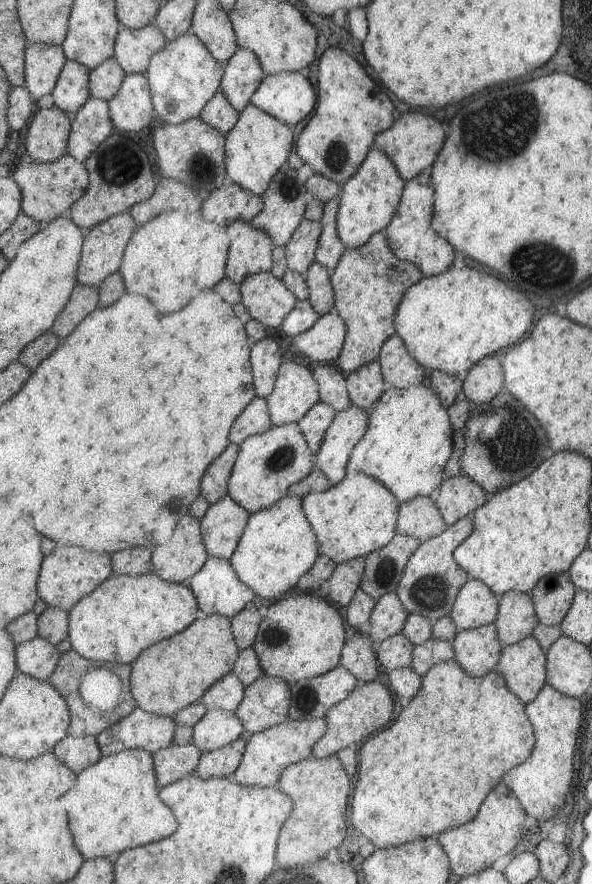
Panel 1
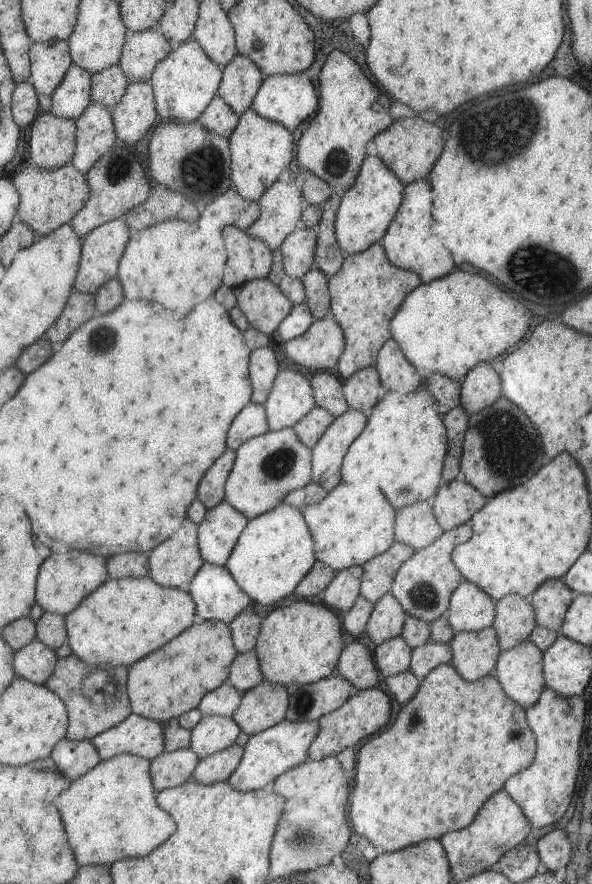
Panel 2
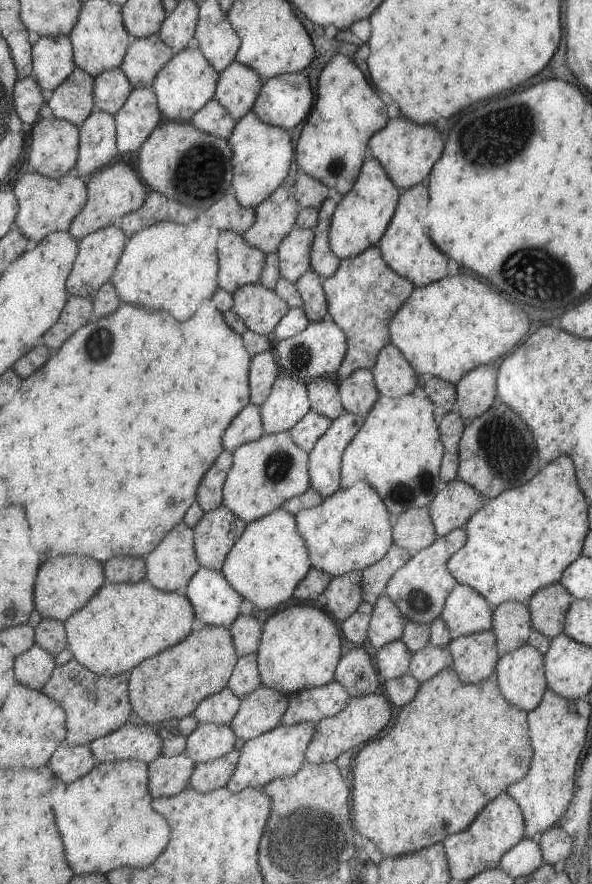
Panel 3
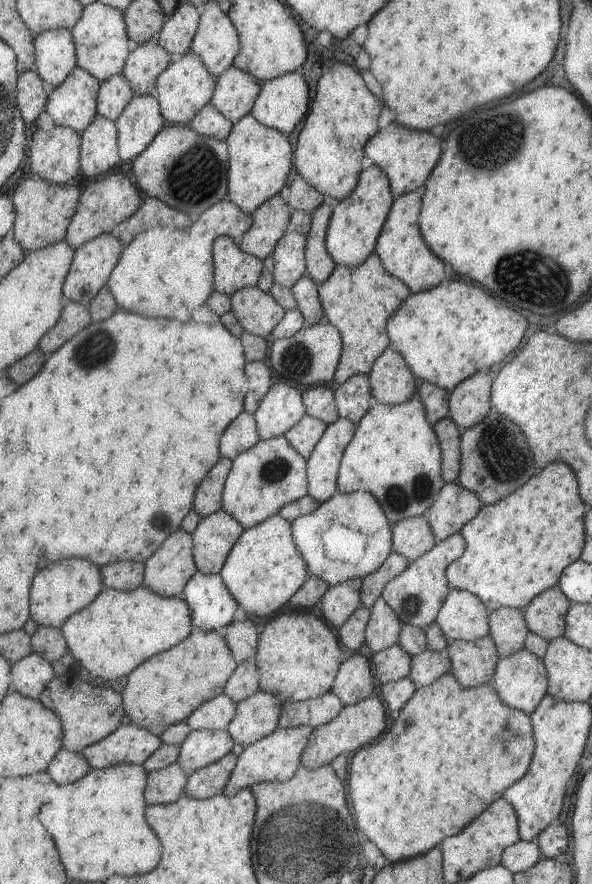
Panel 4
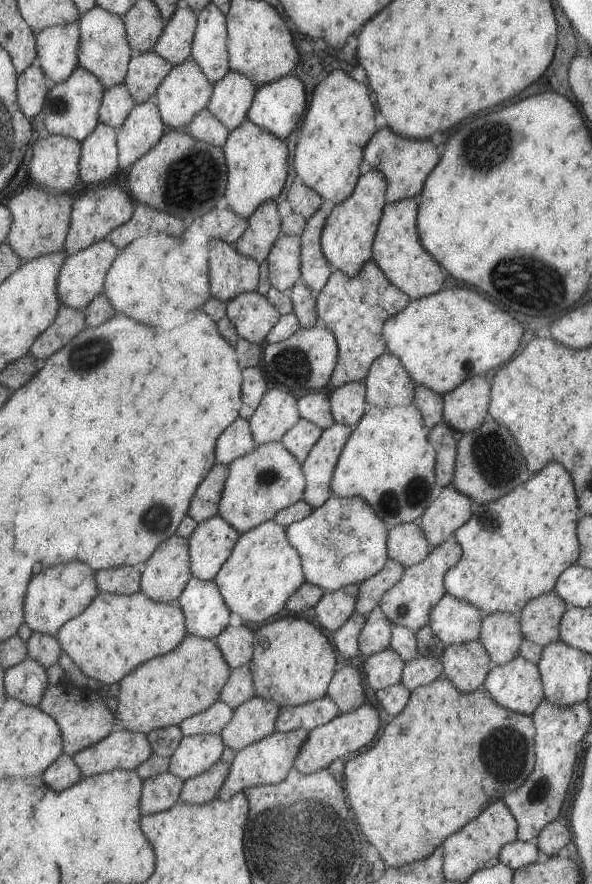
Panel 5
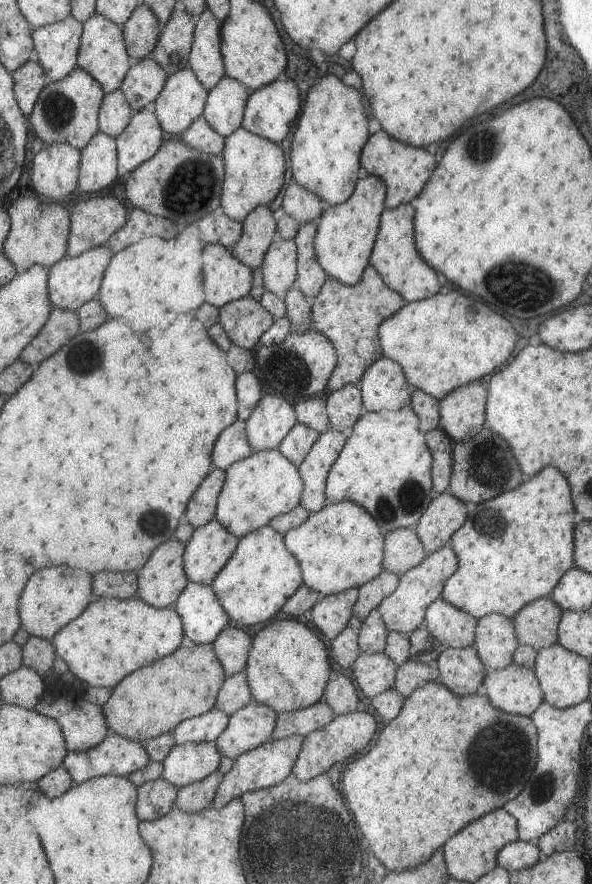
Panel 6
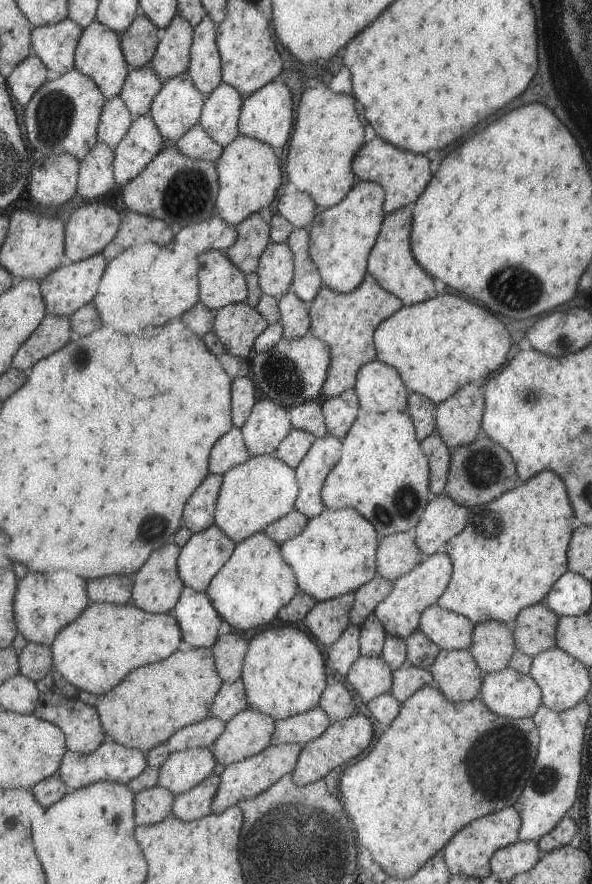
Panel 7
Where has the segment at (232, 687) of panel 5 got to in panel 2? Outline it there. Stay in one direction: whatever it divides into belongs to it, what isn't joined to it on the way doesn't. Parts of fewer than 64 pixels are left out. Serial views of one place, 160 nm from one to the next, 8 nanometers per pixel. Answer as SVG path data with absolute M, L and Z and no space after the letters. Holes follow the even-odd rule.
M254 649L236 653L228 670L229 684L241 694L264 680Z

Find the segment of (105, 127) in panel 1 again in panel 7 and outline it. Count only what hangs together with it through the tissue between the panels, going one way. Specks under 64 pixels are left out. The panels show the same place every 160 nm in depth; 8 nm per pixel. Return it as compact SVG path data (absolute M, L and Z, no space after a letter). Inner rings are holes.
M101 142L95 145L78 162L76 194L85 201L97 200L114 186L112 160L114 152Z

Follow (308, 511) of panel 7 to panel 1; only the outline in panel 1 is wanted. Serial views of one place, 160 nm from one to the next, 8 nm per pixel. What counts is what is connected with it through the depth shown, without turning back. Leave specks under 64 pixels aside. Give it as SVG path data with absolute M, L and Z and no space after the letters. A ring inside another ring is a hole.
M351 405L345 411L334 414L314 456L315 468L325 475L330 486L337 484L345 476L350 452L363 436L367 425L368 410Z

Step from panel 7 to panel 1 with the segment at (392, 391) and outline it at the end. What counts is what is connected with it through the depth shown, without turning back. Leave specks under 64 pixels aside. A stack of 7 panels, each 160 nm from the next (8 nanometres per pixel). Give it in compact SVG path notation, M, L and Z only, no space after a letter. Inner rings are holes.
M395 334L381 345L376 361L379 363L383 380L391 387L402 389L418 385L423 380L424 367L417 364L401 338Z

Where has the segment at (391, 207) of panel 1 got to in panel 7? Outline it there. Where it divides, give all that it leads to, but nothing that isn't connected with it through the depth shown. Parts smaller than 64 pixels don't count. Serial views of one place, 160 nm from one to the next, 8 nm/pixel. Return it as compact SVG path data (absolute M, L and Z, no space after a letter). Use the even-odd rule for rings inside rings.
M357 182L345 197L327 209L318 209L309 227L309 258L319 272L321 283L339 293L351 292L363 281L366 261L380 232L384 213L384 192L377 184Z

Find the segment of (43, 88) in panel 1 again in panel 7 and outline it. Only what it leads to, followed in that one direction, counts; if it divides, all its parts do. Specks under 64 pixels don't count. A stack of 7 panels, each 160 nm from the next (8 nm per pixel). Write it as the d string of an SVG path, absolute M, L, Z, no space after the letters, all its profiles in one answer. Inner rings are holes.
M69 18L58 24L34 27L30 31L31 54L34 54L47 70L65 74L74 68L74 51L78 44L82 29Z

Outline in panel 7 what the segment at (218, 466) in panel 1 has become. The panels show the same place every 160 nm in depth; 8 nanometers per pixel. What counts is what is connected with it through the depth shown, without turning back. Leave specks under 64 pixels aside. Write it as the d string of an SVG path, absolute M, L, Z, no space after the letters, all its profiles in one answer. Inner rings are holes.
M209 474L193 490L182 510L182 525L192 534L214 525L216 499L222 484L222 476Z

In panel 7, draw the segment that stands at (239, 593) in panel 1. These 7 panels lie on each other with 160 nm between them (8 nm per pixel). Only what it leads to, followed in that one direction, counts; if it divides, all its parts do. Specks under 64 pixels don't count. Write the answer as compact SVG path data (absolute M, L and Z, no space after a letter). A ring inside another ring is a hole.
M184 587L171 616L177 622L181 639L190 647L210 650L215 645L221 618L205 593Z

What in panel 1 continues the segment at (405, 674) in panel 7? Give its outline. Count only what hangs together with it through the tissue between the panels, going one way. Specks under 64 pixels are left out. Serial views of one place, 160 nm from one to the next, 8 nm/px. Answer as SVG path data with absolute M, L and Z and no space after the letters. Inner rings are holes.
M427 639L423 644L412 647L410 667L422 677L435 663L454 660L454 650L450 641Z

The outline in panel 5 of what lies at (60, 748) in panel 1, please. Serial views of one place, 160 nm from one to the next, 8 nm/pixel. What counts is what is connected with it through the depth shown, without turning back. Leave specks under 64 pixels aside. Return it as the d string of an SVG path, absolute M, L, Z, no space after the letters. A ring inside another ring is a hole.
M65 753L59 755L41 774L41 780L53 790L61 792L83 778L80 768Z

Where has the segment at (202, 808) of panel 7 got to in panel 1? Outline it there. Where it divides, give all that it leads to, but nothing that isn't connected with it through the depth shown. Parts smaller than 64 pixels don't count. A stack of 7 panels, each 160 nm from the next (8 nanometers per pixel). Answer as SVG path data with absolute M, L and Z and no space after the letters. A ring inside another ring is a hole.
M235 739L217 750L201 753L195 774L203 780L213 777L228 777L239 766L245 741Z

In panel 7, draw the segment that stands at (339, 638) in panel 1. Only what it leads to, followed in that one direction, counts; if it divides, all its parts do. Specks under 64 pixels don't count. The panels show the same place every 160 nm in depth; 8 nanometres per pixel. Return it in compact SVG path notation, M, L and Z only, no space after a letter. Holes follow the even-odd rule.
M271 623L248 642L240 680L244 685L248 707L273 721L309 711L318 706L330 680L325 677L325 664L319 648L299 626Z

